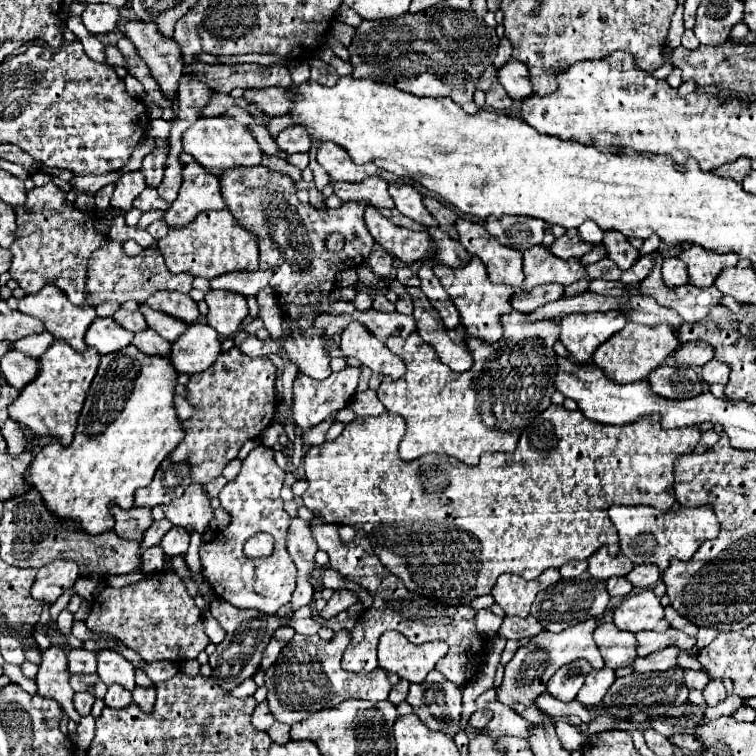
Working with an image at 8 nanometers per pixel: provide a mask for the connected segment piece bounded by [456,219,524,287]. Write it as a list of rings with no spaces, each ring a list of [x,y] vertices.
[[[458,219],[456,225],[458,225],[460,243],[466,247],[468,253],[482,259],[492,283],[522,287],[524,271],[522,271],[522,253],[520,251],[500,245],[478,223],[472,223],[468,219]]]

